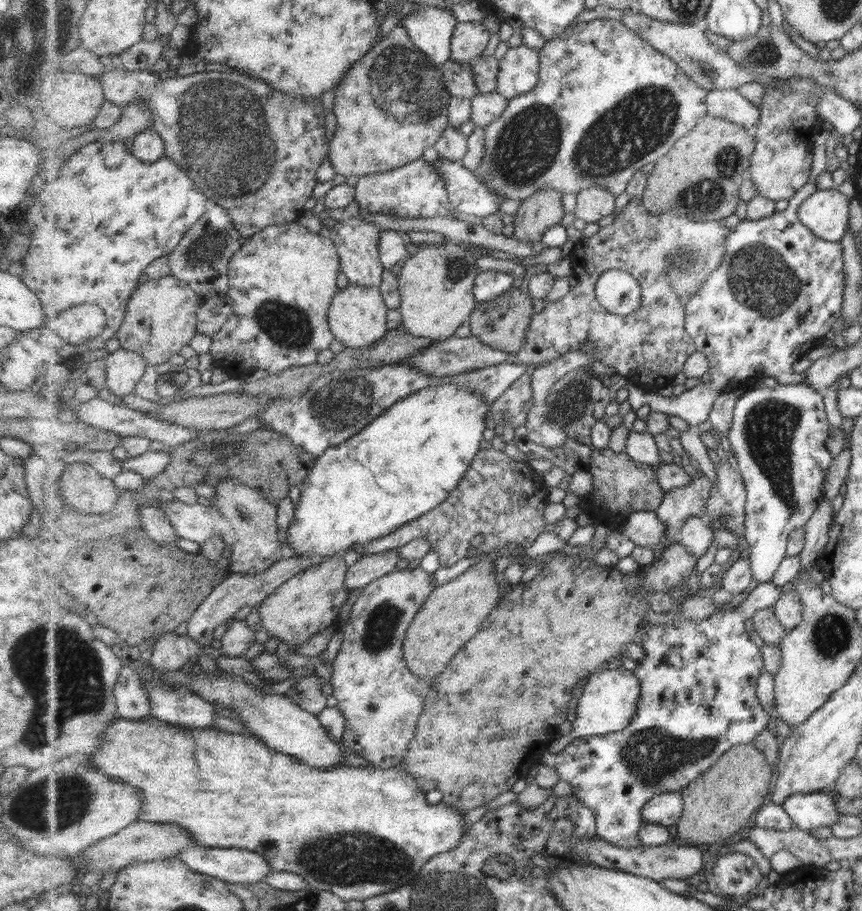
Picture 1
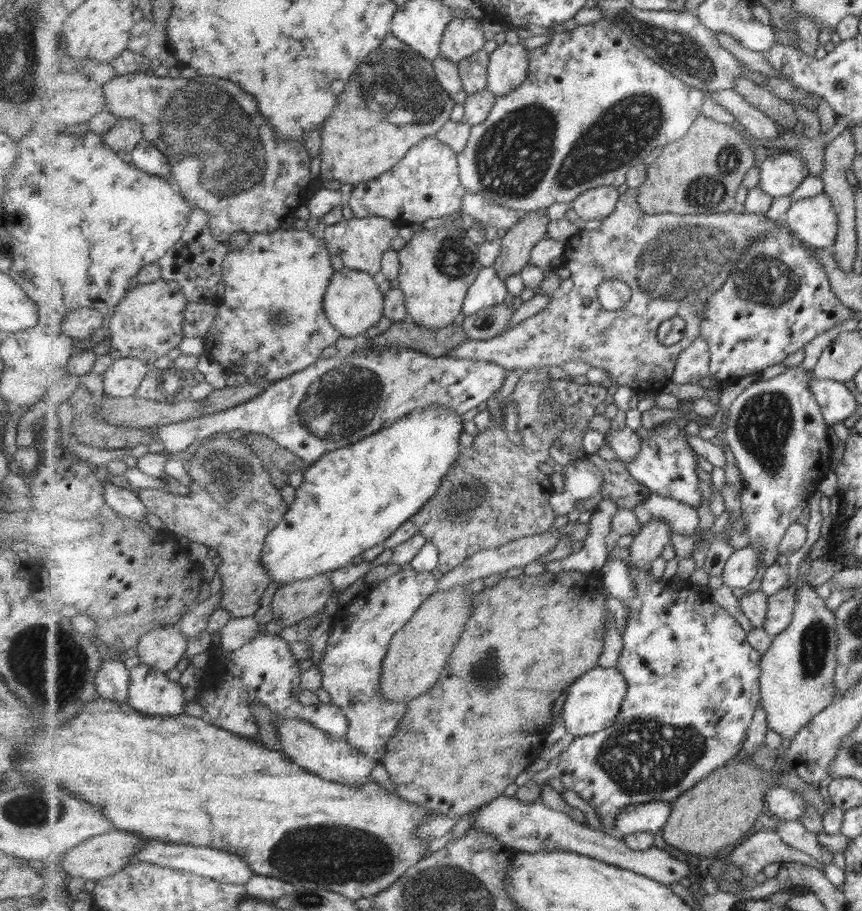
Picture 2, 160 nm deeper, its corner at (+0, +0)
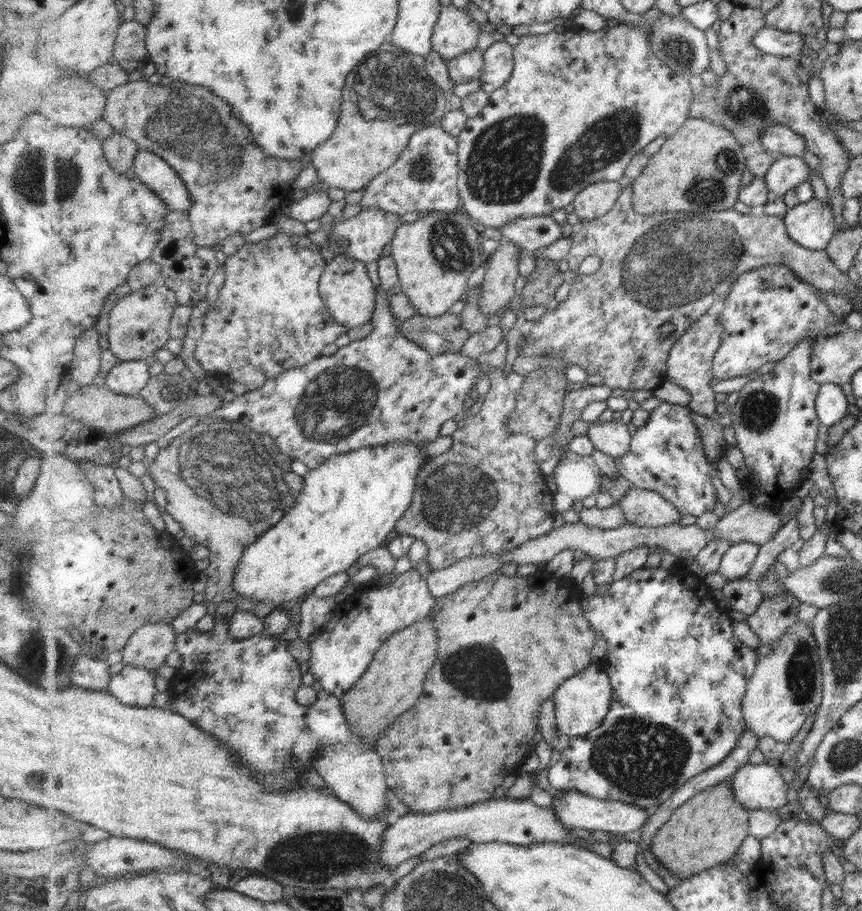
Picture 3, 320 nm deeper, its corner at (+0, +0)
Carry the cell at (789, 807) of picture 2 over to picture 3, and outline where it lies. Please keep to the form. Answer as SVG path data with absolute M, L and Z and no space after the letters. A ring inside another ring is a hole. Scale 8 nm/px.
M747 763L729 779L734 797L749 810L783 808L789 784L781 778L782 768L766 763Z

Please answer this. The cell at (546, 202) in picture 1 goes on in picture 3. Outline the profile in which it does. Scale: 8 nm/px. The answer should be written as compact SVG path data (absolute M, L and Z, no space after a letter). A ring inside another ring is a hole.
M508 242L499 246L495 254L487 257L488 267L481 284L483 296L478 304L483 313L494 317L517 295L515 280L520 276L521 251L521 247Z

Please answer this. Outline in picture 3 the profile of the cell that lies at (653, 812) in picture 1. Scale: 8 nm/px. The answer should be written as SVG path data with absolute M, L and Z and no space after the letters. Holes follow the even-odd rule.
M561 790L558 795L553 797L551 807L557 818L568 828L584 828L588 831L603 830L619 833L623 837L636 836L648 819L647 808L627 804L620 800L598 799L583 795L578 790Z

